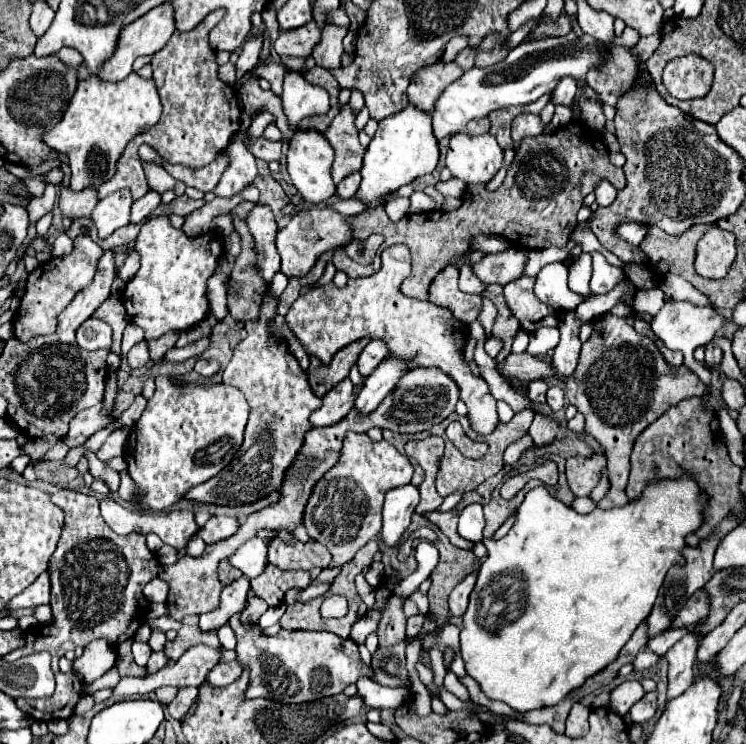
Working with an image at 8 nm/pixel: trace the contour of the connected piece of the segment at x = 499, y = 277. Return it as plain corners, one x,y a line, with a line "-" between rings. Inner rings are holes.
511,247
503,253
489,254
473,265
473,273
483,283
499,283
507,285
509,281
517,279
523,273
527,261
527,251

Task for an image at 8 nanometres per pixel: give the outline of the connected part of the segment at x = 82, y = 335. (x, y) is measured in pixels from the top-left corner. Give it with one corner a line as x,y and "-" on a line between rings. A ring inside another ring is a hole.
89,317
81,329
77,331
77,345
85,351
95,351
95,349
109,349
111,347
111,327
97,319
97,317

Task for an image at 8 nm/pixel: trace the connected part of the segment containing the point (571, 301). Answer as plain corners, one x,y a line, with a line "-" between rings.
563,263
545,265
535,277
535,297
543,303
551,305
553,309
567,311
583,303
587,297
573,293
567,287
567,267

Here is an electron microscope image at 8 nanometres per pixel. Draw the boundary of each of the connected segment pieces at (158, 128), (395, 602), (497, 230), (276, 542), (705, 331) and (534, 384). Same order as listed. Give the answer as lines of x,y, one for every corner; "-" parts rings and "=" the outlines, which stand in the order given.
217,9
209,13
195,29
187,33
175,31
169,43
153,55
151,79
155,81
155,87
159,91
159,97
163,103
163,115
155,127
151,127
147,133
141,133
125,147
123,157
119,159
115,177
111,177
99,187
97,191
99,199
105,199
107,195
119,189
129,189
133,195
133,201
149,193
143,161
137,153
141,145
151,145
171,165
179,163
179,165
195,167
195,169
209,165
219,153
227,149
227,145
231,143
231,137
241,127
241,105
233,87
225,85
217,77
215,51
209,45
209,31
221,21
221,17
223,17
223,9
=
395,593
389,597
387,607
383,609
379,629
377,629
381,645
395,645
405,639
407,617
403,615
403,603
405,603
405,597
399,597
=
569,121
551,135
525,137
515,147
515,159
507,169
503,185
489,193
483,185
471,185
463,193
463,205
453,211
427,211
407,215
393,223
385,215
383,207
371,209
371,213
359,213
347,217
351,227
351,239
367,239
373,233
385,237
385,247
403,243
411,251
413,269
401,283
401,293
427,301
427,285
431,277
443,269
451,257
467,251
467,241
473,235
499,235
513,245
513,233
525,233
523,245
527,249
545,249
549,245
565,245
577,227
577,211
583,205
583,197
591,193
601,181
609,181
617,189
625,185
625,175
619,167
609,163
609,151
601,141
601,133
583,125
583,121
=
273,539
269,543
267,559
281,569
313,569
313,567
327,567
331,555
327,547
319,545
317,541
291,541
285,543
281,539
=
675,299
665,301
665,305
661,307
661,311
649,321
651,331
655,333
657,339
663,341
663,345
667,349
679,349
683,353
684,364
706,385
707,392
710,392
711,389
710,369
705,362
693,359
693,351
697,347
709,343
713,339
713,335
717,333
717,329
721,327
721,323
723,323
721,315
717,315
711,307
699,307
699,305
693,305
689,301
675,301
=
531,381
531,383
529,383
527,397
529,397
533,403
545,403
545,393
547,393
545,381

